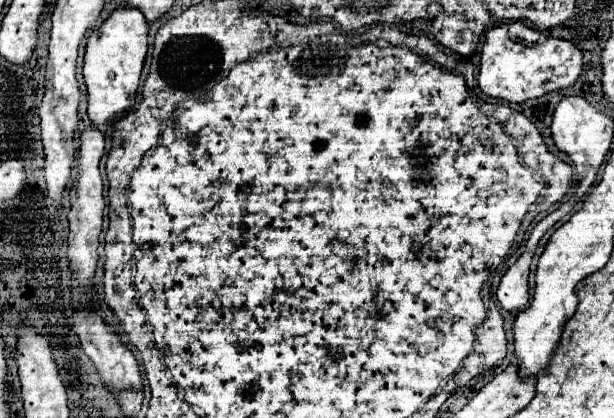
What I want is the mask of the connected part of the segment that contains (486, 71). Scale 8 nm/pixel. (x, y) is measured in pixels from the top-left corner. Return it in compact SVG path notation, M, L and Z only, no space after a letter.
M501 24L487 32L483 50L481 50L481 70L479 70L479 88L491 96L507 102L525 102L529 98L541 98L545 92L571 88L579 78L583 68L583 52L567 42L557 38L547 38L539 30L523 24Z

